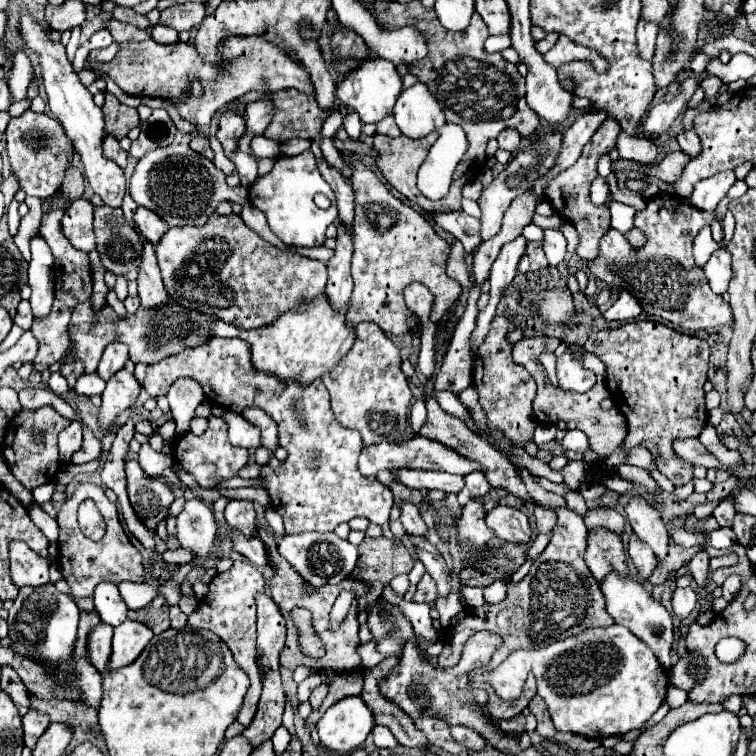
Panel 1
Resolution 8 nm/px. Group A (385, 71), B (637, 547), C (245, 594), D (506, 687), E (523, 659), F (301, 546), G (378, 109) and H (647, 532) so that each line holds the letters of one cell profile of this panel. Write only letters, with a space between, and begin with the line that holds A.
A G
B
C
D E
F
H

